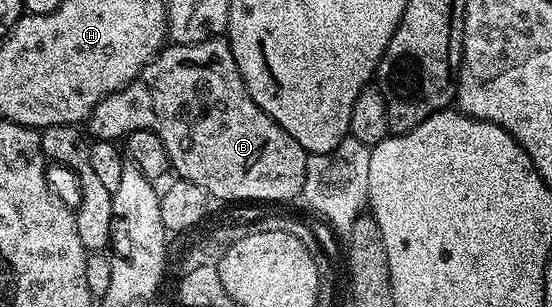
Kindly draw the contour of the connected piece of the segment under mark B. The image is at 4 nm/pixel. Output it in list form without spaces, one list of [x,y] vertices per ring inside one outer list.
[[[225,36],[186,46],[166,45],[141,69],[134,82],[95,104],[87,119],[88,126],[88,133],[103,142],[124,139],[136,130],[155,132],[163,140],[163,148],[167,148],[172,173],[182,182],[199,184],[213,200],[245,202],[250,198],[253,202],[285,202],[298,197],[305,183],[307,151],[255,104]]]

